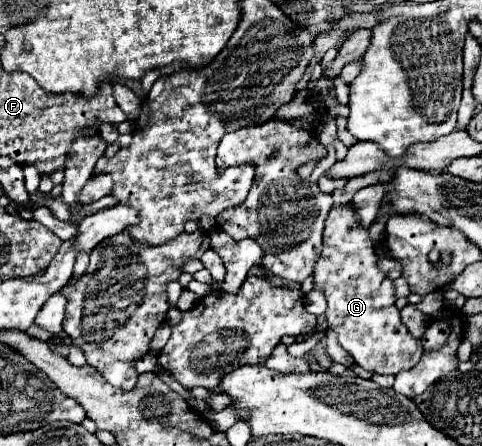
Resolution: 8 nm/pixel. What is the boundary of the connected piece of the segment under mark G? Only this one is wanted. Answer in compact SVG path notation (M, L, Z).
M333 207L325 219L323 251L315 265L315 285L323 289L327 299L327 327L337 335L339 345L369 373L395 375L409 369L423 357L421 339L409 335L395 307L393 283L377 269L377 255L369 241L367 229L361 229L353 209Z

